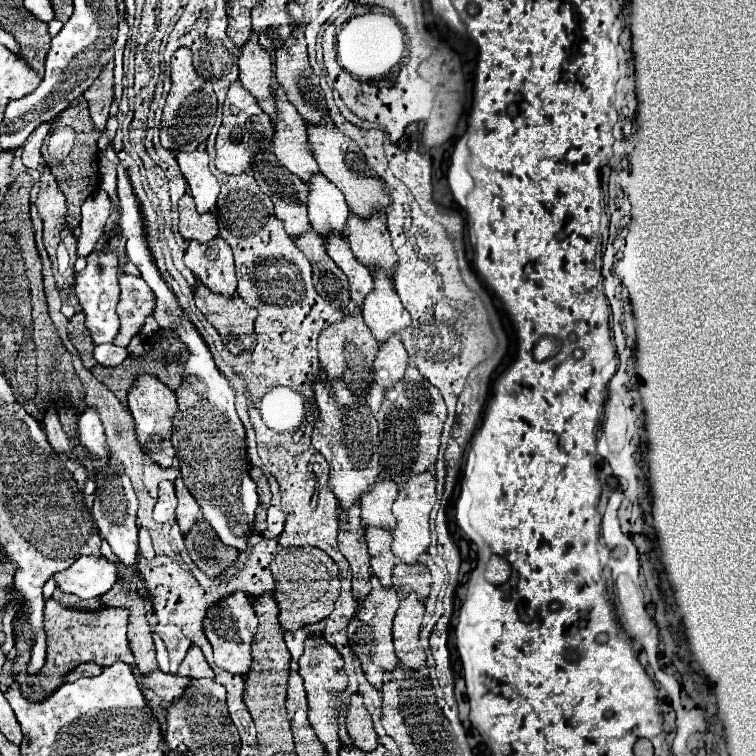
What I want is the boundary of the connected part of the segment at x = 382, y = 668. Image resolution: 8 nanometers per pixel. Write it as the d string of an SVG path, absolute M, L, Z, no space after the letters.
M375 576L371 578L371 584L373 584L373 590L365 598L365 604L359 604L355 618L347 626L347 634L349 634L351 650L361 660L365 678L369 680L369 684L373 688L379 690L383 686L383 674L389 670L395 670L399 666L399 658L393 650L393 634L391 634L393 632L393 618L399 608L399 598L393 588L385 590L379 584L379 580L375 580Z

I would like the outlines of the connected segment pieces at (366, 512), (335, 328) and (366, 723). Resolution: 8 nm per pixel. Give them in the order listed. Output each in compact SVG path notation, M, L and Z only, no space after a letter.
M379 476L379 480L375 482L375 488L367 496L363 496L363 500L359 502L363 524L395 530L397 520L391 512L395 498L397 498L397 484L393 480Z
M359 314L345 316L341 322L329 326L319 336L319 364L329 380L343 380L351 392L367 392L373 384L373 360L379 342L371 336Z
M359 692L349 698L349 708L345 714L345 726L347 726L347 732L349 732L355 748L359 748L363 752L371 752L377 746L377 734L373 730L371 716L365 710Z

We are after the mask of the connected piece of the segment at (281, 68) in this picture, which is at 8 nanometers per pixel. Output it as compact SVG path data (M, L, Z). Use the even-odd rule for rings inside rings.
M295 28L291 38L287 40L287 44L283 44L283 48L277 50L275 78L277 78L279 86L285 90L287 100L297 108L297 112L303 116L303 120L307 124L321 124L321 120L327 120L327 114L329 114L327 100L319 86L317 76L313 74L313 70L309 68L309 62L307 62L307 42L303 36L303 28Z

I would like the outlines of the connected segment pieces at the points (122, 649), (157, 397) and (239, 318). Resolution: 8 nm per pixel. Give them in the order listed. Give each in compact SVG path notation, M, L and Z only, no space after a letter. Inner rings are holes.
M47 600L45 624L43 624L45 634L47 634L47 660L39 674L27 676L23 672L23 664L27 662L27 644L31 644L31 636L15 638L17 658L15 658L13 674L15 674L15 680L21 684L23 696L27 696L29 700L41 700L47 692L53 692L61 684L63 674L67 674L71 668L75 668L83 662L95 662L105 668L105 666L111 666L121 660L121 662L127 662L135 670L133 656L131 656L129 642L127 642L127 618L129 618L127 608L103 606L95 612L83 612L83 610L63 608L55 600Z
M145 374L145 376L137 378L133 388L129 390L127 400L129 400L127 404L129 404L129 410L133 414L133 420L135 420L135 434L137 434L141 450L145 454L149 454L151 460L155 460L161 468L169 468L173 464L173 458L175 458L175 450L171 446L171 420L177 412L175 392L171 392L159 380L153 380L153 376Z
M199 282L195 288L195 304L217 328L217 332L223 336L223 344L233 354L253 350L257 340L253 332L257 310L249 308L243 298L221 296Z

